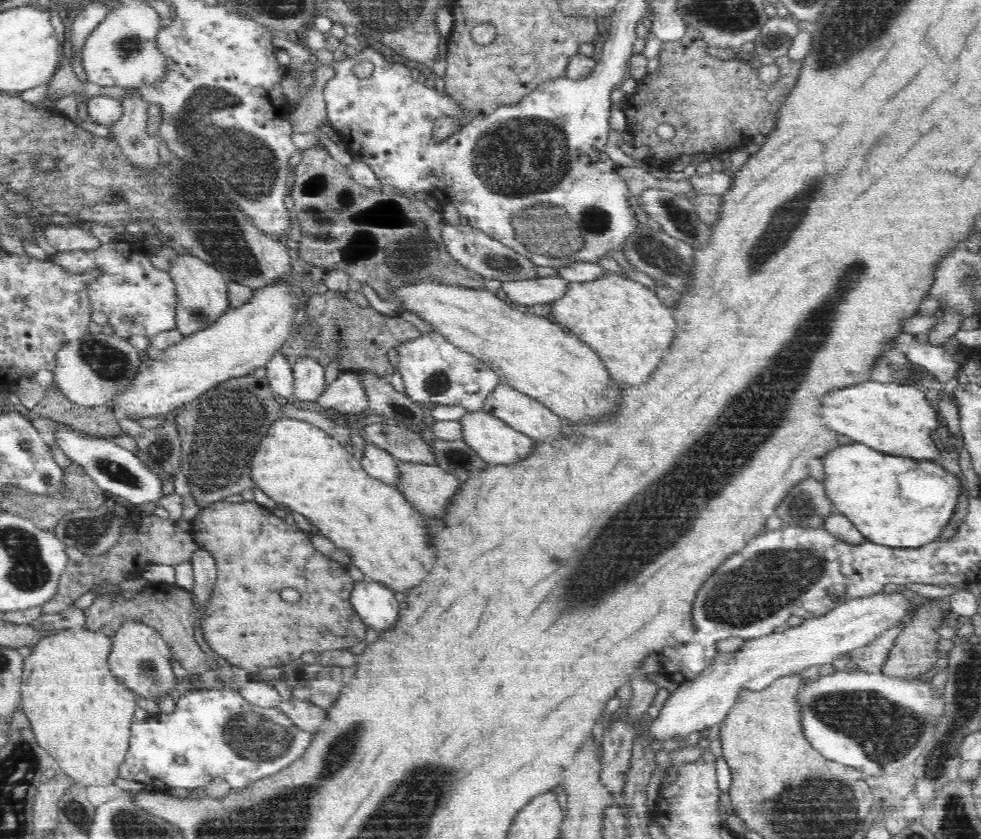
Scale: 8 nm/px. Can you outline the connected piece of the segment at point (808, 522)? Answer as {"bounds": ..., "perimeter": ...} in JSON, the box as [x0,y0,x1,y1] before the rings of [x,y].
{"bounds":[775,476,836,528],"perimeter":[[[810,476],[795,485],[775,508],[775,514],[785,525],[816,528],[836,512],[834,504],[825,494],[823,482]]]}

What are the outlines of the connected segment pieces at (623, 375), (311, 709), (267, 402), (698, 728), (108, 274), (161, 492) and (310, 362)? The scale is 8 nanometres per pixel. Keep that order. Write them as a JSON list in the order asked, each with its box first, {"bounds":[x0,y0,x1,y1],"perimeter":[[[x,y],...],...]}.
[{"bounds":[550,271,674,384],"perimeter":[[[605,271],[598,280],[569,282],[563,296],[551,303],[550,317],[590,346],[602,358],[614,380],[622,380],[626,384],[642,384],[642,380],[646,380],[646,376],[650,376],[658,366],[662,352],[670,346],[670,340],[674,340],[674,316],[670,316],[670,310],[658,300],[656,293],[637,281],[609,271]]]},{"bounds":[279,698,327,734],"perimeter":[[[291,698],[289,701],[282,700],[279,708],[286,713],[286,716],[289,716],[289,719],[293,721],[298,728],[312,734],[322,726],[322,722],[326,720],[327,716],[327,712],[319,706],[310,704],[305,700],[294,698]]]},{"bounds":[174,374,283,509],"perimeter":[[[254,374],[226,380],[176,412],[174,423],[178,427],[181,442],[181,471],[186,475],[191,495],[200,509],[224,501],[232,494],[249,495],[257,488],[250,478],[251,460],[258,444],[262,442],[262,436],[266,436],[271,425],[283,416],[282,404],[276,401],[268,380],[265,377],[256,378]]]},{"bounds":[647,588,914,748],"perimeter":[[[901,588],[891,594],[882,592],[849,600],[825,615],[805,619],[804,624],[794,628],[787,627],[780,634],[773,633],[751,639],[735,652],[717,654],[708,668],[692,680],[681,683],[669,694],[658,717],[653,718],[647,726],[647,734],[654,739],[655,748],[664,740],[672,738],[680,738],[680,742],[688,740],[688,736],[694,732],[702,732],[721,724],[737,701],[740,691],[759,691],[770,686],[779,677],[796,675],[810,666],[833,663],[855,648],[870,644],[888,628],[898,627],[904,616],[908,618],[912,614],[914,606]]]},{"bounds":[50,242,177,339],"perimeter":[[[118,242],[100,244],[96,250],[73,250],[56,253],[50,258],[56,265],[60,265],[66,272],[73,275],[84,274],[86,270],[100,268],[100,276],[89,280],[86,292],[90,295],[93,310],[106,314],[107,322],[113,328],[114,334],[127,339],[130,336],[152,336],[159,332],[177,328],[176,307],[177,288],[166,271],[158,271],[152,266],[150,258],[141,247],[128,247],[126,250],[118,248]]]},{"bounds":[54,428,170,507],"perimeter":[[[67,428],[58,429],[54,434],[55,442],[62,452],[70,458],[72,463],[80,465],[106,494],[122,497],[135,507],[149,502],[154,502],[158,506],[159,500],[170,490],[169,485],[160,479],[160,475],[152,472],[152,469],[148,469],[134,453],[112,441],[80,434],[80,432]]]},{"bounds":[292,358,325,401],"perimeter":[[[299,358],[292,365],[294,399],[316,401],[325,390],[325,370],[314,358]]]}]

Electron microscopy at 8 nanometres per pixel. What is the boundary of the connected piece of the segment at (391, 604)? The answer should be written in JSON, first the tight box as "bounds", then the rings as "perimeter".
{"bounds":[350,578,398,635],"perimeter":[[[368,578],[364,579],[366,582],[352,588],[350,602],[365,626],[382,635],[398,620],[398,600],[391,588],[378,584],[376,580],[368,582]]]}

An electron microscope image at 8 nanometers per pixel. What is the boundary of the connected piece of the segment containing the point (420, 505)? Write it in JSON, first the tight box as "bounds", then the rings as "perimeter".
{"bounds":[396,461,461,518],"perimeter":[[[399,461],[396,489],[427,518],[442,516],[450,498],[459,492],[461,482],[436,464]]]}

